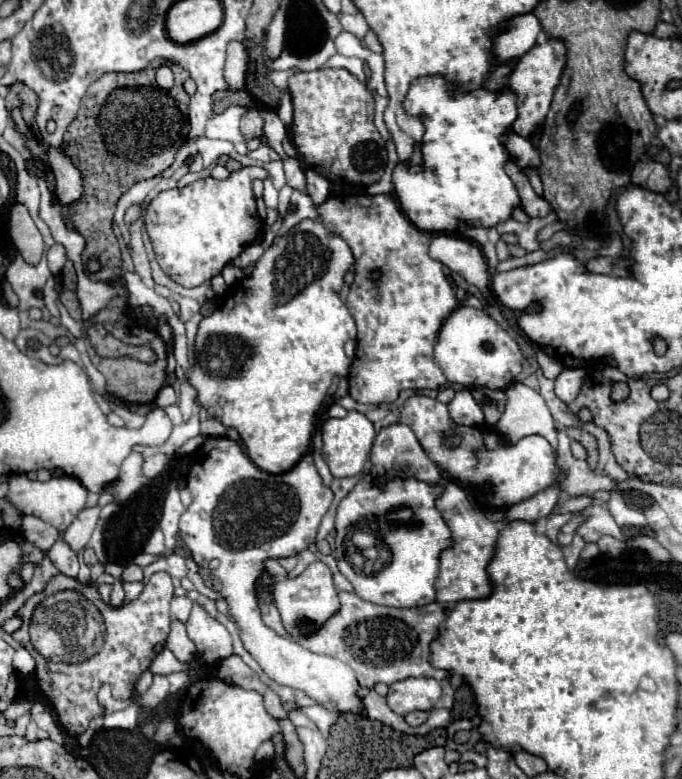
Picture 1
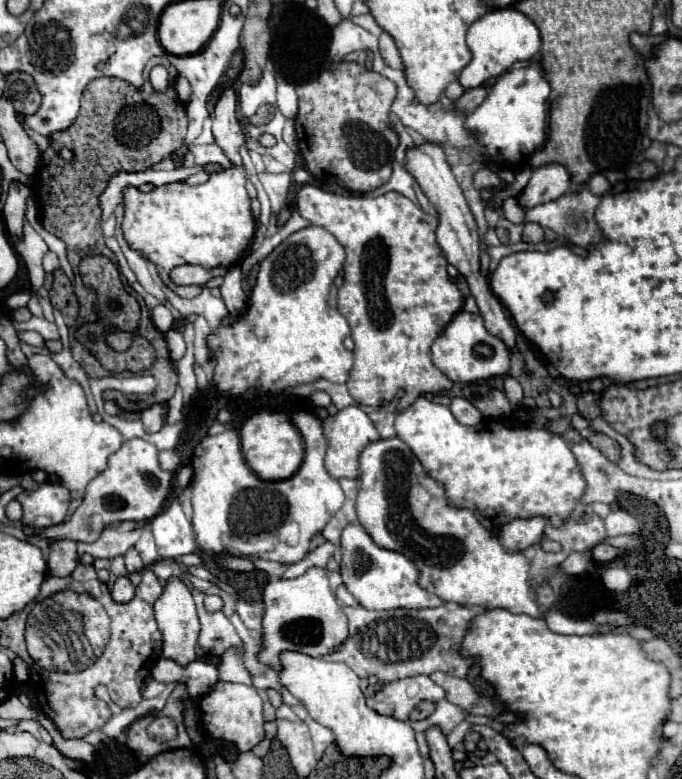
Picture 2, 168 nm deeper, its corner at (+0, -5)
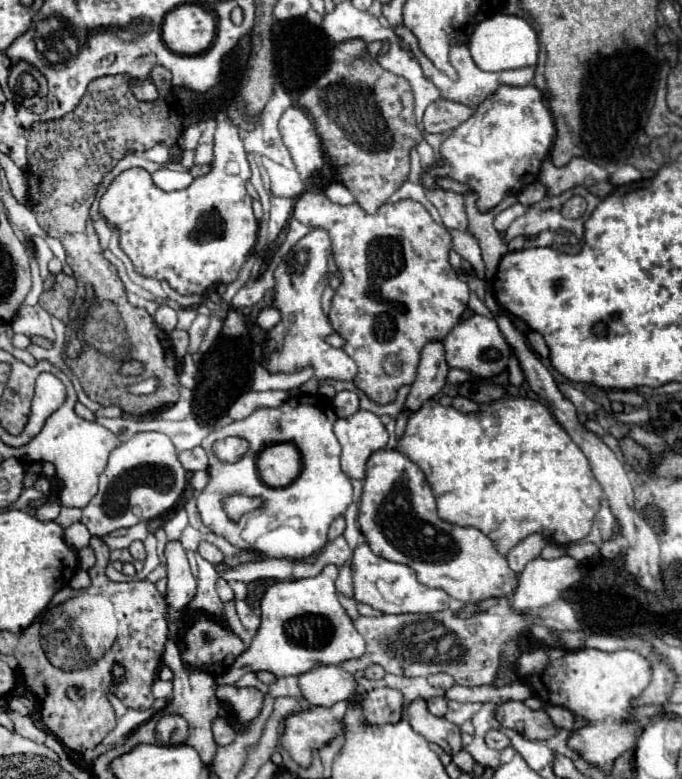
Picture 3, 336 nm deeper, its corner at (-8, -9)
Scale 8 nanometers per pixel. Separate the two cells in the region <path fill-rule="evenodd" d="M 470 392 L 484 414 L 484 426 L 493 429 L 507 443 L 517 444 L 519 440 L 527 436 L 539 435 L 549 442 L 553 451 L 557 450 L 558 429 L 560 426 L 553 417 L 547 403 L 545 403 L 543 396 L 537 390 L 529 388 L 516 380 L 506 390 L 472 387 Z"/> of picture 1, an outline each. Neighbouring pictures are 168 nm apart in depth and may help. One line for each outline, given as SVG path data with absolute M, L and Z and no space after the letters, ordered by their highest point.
M518 380L511 383L504 391L507 396L506 408L499 422L492 428L494 432L501 435L507 443L511 444L517 444L519 440L527 436L539 435L549 442L553 451L556 451L558 447L558 429L560 426L553 417L553 413L548 408L541 393L534 388L529 388Z
M484 387L470 388L471 395L475 397L477 405L484 414L484 426L492 429L499 422L506 408L507 396L504 390Z

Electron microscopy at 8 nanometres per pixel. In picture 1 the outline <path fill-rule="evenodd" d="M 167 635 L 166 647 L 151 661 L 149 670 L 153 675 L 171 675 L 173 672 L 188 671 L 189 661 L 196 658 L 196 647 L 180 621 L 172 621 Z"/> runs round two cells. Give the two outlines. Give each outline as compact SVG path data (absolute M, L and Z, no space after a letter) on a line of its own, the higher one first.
M172 621L170 628L166 647L175 654L177 660L189 662L196 658L196 647L186 632L186 626L180 621Z
M164 647L155 659L151 661L149 665L149 670L153 675L171 675L173 672L188 671L188 662L182 662L177 660L175 654L169 650L169 648Z

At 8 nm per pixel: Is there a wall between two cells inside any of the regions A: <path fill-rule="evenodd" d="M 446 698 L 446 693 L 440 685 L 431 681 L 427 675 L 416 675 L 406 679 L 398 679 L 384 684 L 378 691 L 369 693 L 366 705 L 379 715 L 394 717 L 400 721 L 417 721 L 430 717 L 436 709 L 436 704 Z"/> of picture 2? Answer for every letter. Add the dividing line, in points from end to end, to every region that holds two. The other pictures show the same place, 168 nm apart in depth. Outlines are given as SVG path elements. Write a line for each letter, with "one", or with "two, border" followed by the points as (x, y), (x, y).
A: two, border (435, 704), (431, 700), (421, 700), (410, 711), (409, 720)

